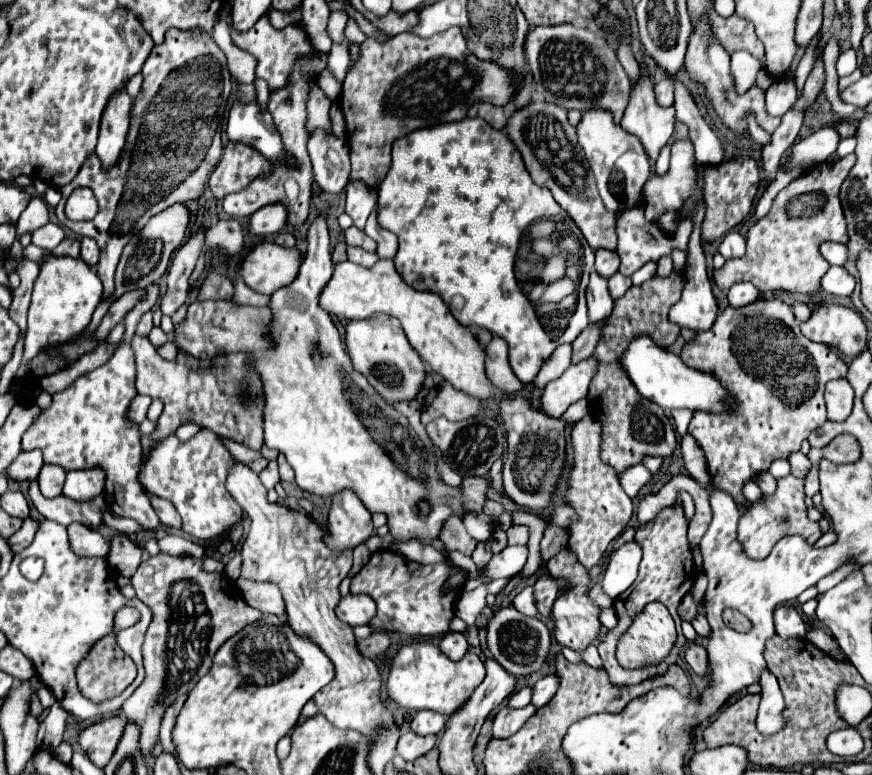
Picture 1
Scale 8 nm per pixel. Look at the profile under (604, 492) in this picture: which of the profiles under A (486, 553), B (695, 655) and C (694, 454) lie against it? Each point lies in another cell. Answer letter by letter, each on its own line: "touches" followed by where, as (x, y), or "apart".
A: apart
B: apart
C: apart

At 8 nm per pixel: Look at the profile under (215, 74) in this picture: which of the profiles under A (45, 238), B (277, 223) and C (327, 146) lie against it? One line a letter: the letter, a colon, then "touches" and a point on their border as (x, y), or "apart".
A: touches (61, 225)
B: apart
C: apart

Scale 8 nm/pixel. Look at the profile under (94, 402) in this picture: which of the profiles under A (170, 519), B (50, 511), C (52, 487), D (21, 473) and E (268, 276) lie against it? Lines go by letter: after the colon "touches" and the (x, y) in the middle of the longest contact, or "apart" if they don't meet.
A: touches (153, 508)
B: touches (104, 501)
C: touches (59, 465)
D: touches (40, 450)
E: apart

